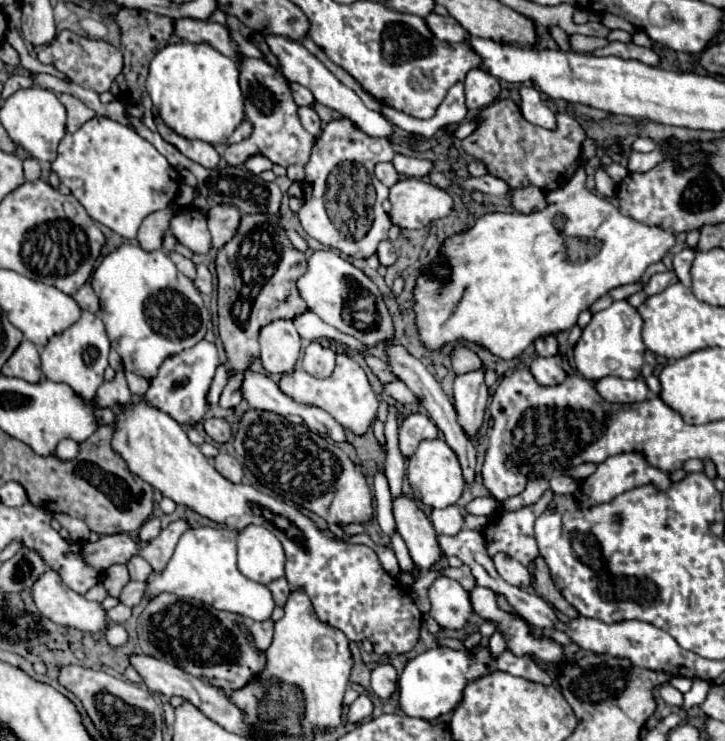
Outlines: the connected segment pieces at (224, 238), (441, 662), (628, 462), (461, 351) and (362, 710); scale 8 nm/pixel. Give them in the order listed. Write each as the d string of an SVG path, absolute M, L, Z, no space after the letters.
M217 204L207 212L209 232L213 238L215 250L219 250L223 244L227 244L233 238L235 228L239 226L239 218L241 218L241 212L235 206L227 206L227 204Z
M437 646L437 648L431 648L427 652L419 654L417 658L409 660L409 664L405 666L403 676L399 678L401 710L411 718L421 718L421 720L433 722L439 716L455 710L457 704L461 704L463 690L469 682L479 680L481 676L487 676L495 670L501 670L501 672L507 672L513 676L521 676L529 682L537 682L537 684L545 684L545 686L551 686L551 682L553 682L551 676L547 674L547 670L543 670L539 664L535 664L535 660L531 656L515 656L509 648L495 658L495 656L491 656L489 648L481 648L481 646L477 650L449 650L447 646Z
M621 452L617 456L611 456L607 458L605 462L601 462L597 466L597 470L583 480L581 484L581 502L585 506L593 506L593 504L601 504L601 502L609 502L613 500L615 496L627 492L629 488L633 486L641 486L641 484L655 484L659 488L667 488L671 482L669 482L669 476L665 472L661 472L659 468L651 466L645 456L641 452Z
M455 346L451 350L451 366L453 366L455 374L463 374L463 372L471 372L475 368L481 368L481 360L471 348Z
M359 696L351 706L349 706L349 712L347 712L347 722L349 724L359 724L361 720L365 720L367 716L371 716L373 712L373 704L367 696Z

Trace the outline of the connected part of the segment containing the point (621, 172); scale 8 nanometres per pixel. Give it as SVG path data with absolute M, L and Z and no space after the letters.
M612 162L608 166L603 166L602 169L616 182L620 183L627 175L628 169L622 167L619 163Z

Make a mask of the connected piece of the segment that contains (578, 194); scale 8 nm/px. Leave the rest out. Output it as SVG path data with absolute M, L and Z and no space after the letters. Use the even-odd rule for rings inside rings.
M579 166L569 184L549 192L549 208L531 214L485 214L465 234L445 242L443 254L449 258L451 282L441 284L431 274L421 274L415 286L417 328L421 342L429 350L439 350L445 342L471 340L485 346L495 356L511 360L535 338L573 328L577 316L595 300L617 286L639 282L647 266L663 260L675 246L675 234L621 214L609 200L589 192L585 182L585 168ZM593 238L601 240L601 248L593 248Z

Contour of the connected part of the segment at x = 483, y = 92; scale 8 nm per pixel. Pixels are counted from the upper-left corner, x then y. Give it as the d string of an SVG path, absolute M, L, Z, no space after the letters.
M475 68L465 78L465 98L469 110L481 110L489 106L499 96L499 80L485 72L483 68Z

